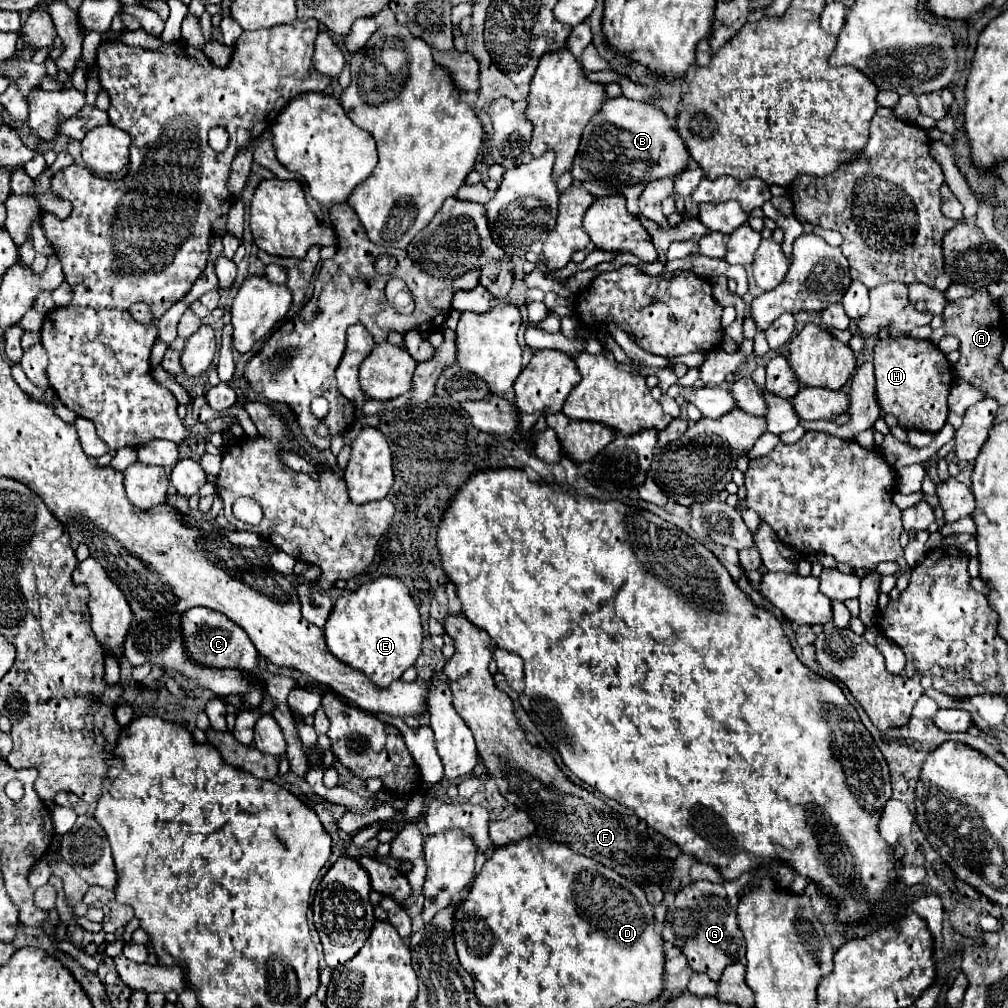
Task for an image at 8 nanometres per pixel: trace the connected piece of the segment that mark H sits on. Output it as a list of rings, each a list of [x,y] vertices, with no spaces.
[[[910,337],[878,341],[874,347],[874,375],[880,409],[884,413],[892,413],[902,429],[938,433],[944,427],[948,415],[946,401],[952,385],[952,367],[936,345]]]

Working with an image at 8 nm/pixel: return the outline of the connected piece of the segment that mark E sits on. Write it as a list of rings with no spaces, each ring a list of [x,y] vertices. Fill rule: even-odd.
[[[380,577],[336,601],[328,623],[324,625],[324,637],[336,659],[362,671],[376,687],[388,687],[416,663],[424,633],[418,607],[408,587],[400,579]]]

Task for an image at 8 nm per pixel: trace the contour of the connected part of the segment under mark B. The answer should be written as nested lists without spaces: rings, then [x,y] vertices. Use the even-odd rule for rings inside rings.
[[[614,97],[614,99],[604,99],[600,111],[590,119],[590,123],[586,125],[584,133],[582,133],[582,143],[580,149],[576,153],[574,165],[572,165],[572,177],[582,181],[582,183],[594,183],[602,189],[606,189],[610,195],[622,195],[628,201],[628,211],[632,215],[638,215],[638,197],[640,191],[644,189],[644,185],[652,179],[660,179],[660,177],[676,177],[682,169],[686,169],[686,161],[688,161],[688,149],[684,147],[684,141],[680,139],[680,135],[670,127],[668,117],[656,109],[654,105],[642,103],[642,101],[632,101],[628,97]]]

